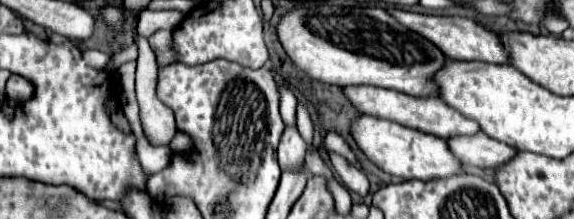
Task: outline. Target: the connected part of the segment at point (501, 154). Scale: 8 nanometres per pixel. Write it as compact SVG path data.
M482 131L474 135L454 135L446 139L446 143L462 163L470 163L480 169L494 169L500 163L512 159L516 153L514 147L506 143L498 143L496 139L490 139Z

